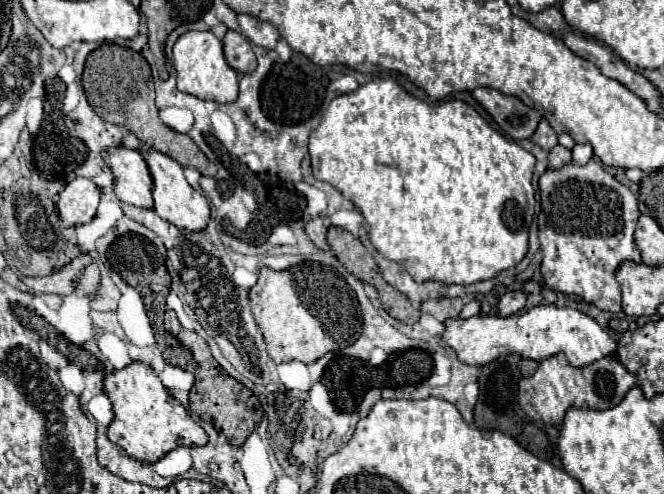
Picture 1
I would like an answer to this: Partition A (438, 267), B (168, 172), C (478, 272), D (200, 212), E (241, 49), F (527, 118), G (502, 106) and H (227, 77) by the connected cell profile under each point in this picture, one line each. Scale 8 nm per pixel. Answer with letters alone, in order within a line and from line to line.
A C
B D
E
F G
H

